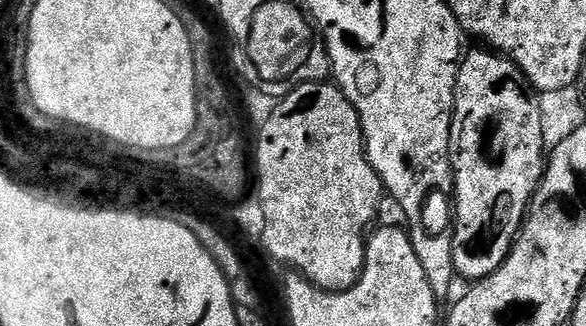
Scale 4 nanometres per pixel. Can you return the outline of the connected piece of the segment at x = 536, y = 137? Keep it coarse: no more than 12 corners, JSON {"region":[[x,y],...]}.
{"region":[[467,51],[449,130],[452,256],[481,280],[542,182],[537,95]]}

